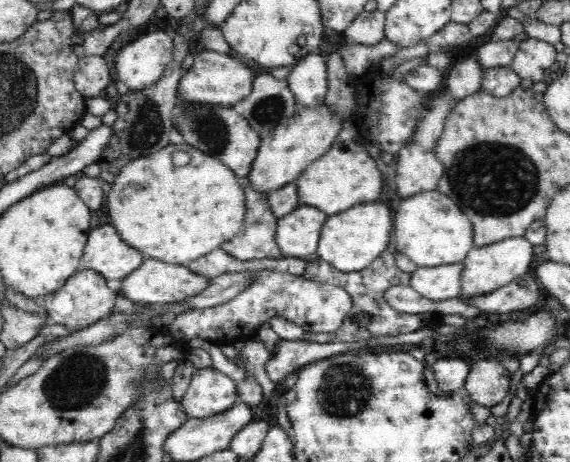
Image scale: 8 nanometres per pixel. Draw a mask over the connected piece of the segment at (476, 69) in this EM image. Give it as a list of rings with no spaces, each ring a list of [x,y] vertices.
[[[467,56],[449,68],[445,83],[447,91],[458,101],[482,89],[483,68],[478,58]]]

